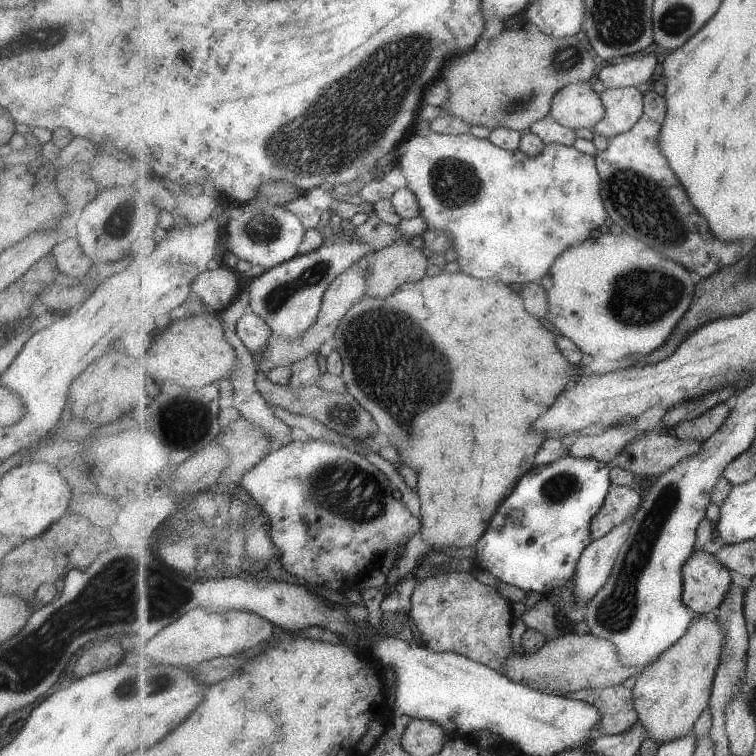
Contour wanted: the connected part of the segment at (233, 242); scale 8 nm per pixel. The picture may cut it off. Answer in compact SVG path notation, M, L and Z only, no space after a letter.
M245 205L241 207L243 214L239 218L231 218L229 223L224 223L225 228L225 250L231 252L237 256L238 259L247 261L251 265L259 264L266 270L276 267L291 258L299 255L299 248L301 248L301 242L305 238L305 234L308 230L305 230L301 218L297 214L293 214L285 207L279 206L279 208L271 208L271 210L263 210L263 208L251 208L251 206Z

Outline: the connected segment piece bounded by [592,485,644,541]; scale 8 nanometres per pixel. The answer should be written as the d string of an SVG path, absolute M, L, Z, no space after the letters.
M612 486L605 505L592 523L593 541L604 538L620 525L629 523L638 513L642 501L639 492L631 487Z

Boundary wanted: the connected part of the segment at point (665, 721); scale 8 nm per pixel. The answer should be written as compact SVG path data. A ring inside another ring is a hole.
M697 616L687 635L637 676L632 690L638 720L654 742L663 745L693 735L695 722L710 706L723 648L724 632L720 622L711 616Z

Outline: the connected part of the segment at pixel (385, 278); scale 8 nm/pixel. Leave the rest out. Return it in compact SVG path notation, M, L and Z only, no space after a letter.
M402 241L371 254L365 278L367 296L389 298L404 284L423 280L430 262L419 244Z

